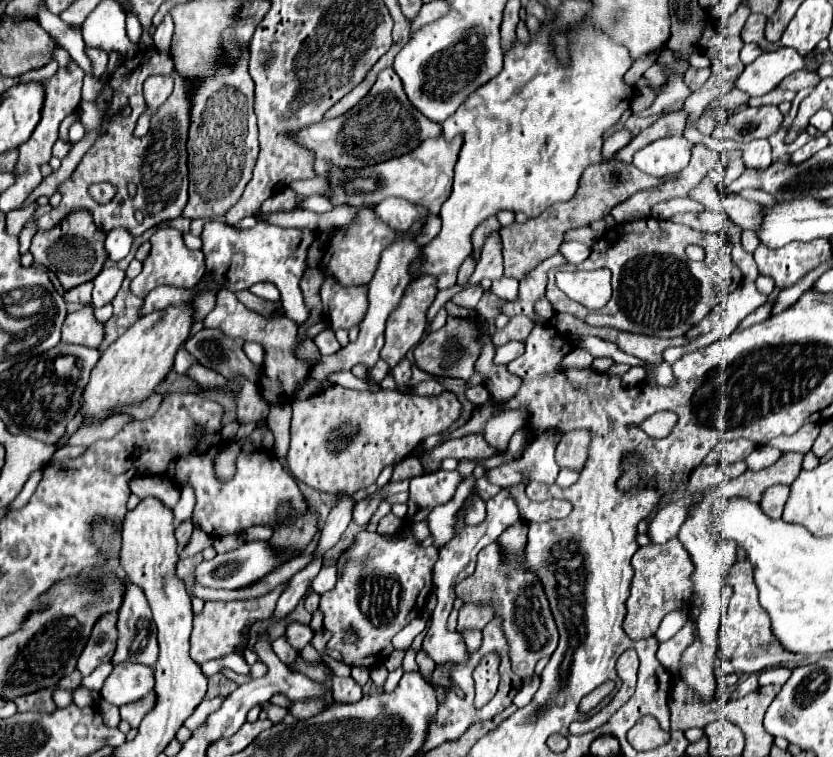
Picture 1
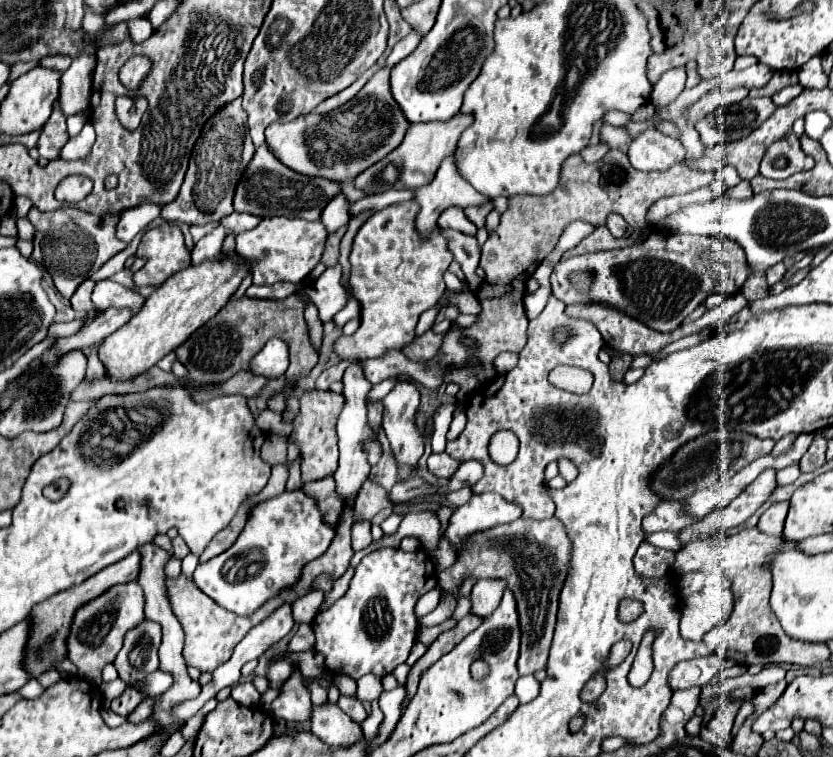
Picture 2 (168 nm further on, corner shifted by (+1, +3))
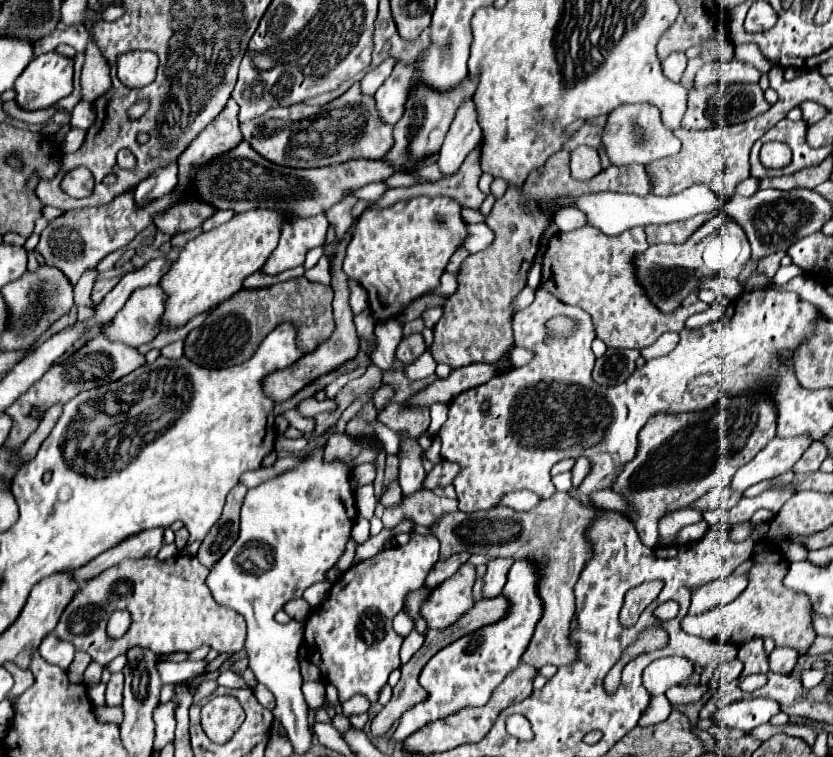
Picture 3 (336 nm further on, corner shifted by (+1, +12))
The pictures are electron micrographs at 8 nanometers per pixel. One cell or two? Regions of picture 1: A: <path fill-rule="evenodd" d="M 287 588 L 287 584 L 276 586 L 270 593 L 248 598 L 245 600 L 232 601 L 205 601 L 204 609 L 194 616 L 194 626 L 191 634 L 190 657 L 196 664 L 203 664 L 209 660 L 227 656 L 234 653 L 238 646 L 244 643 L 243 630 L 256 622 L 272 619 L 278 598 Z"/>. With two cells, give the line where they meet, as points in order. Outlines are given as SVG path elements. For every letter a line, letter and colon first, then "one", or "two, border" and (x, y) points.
A: one

